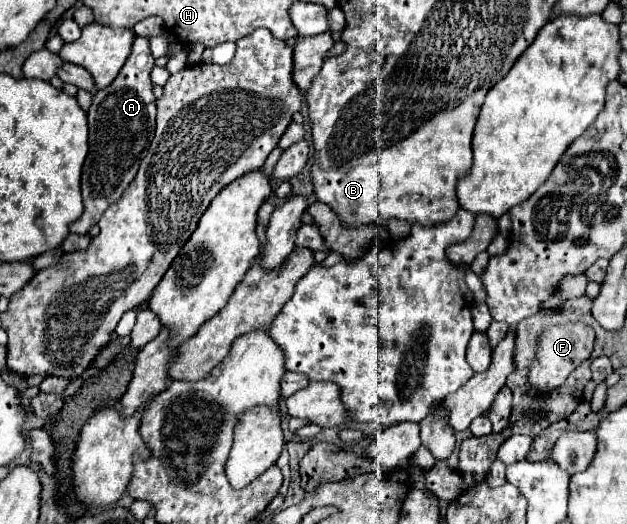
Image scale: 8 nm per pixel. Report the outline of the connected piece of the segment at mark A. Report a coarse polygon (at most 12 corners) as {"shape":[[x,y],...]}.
{"shape":[[148,38],[88,110],[88,234],[122,196],[156,126]]}

